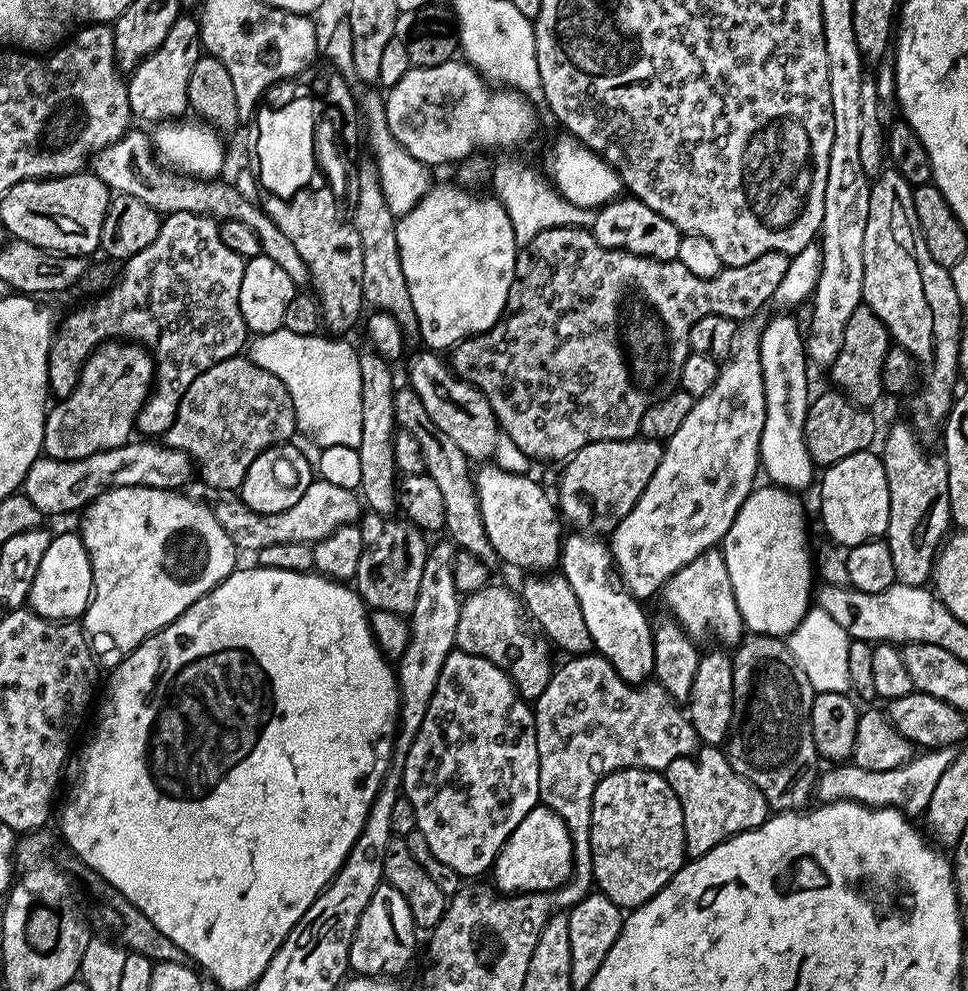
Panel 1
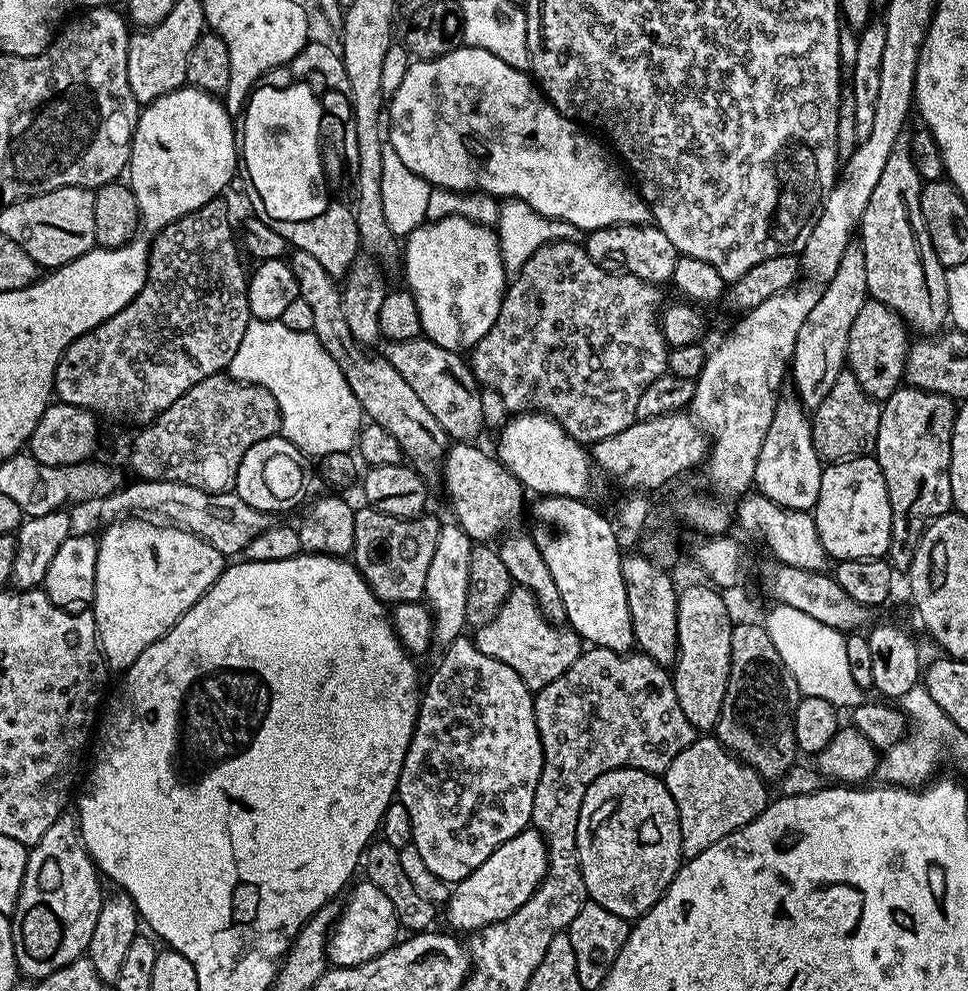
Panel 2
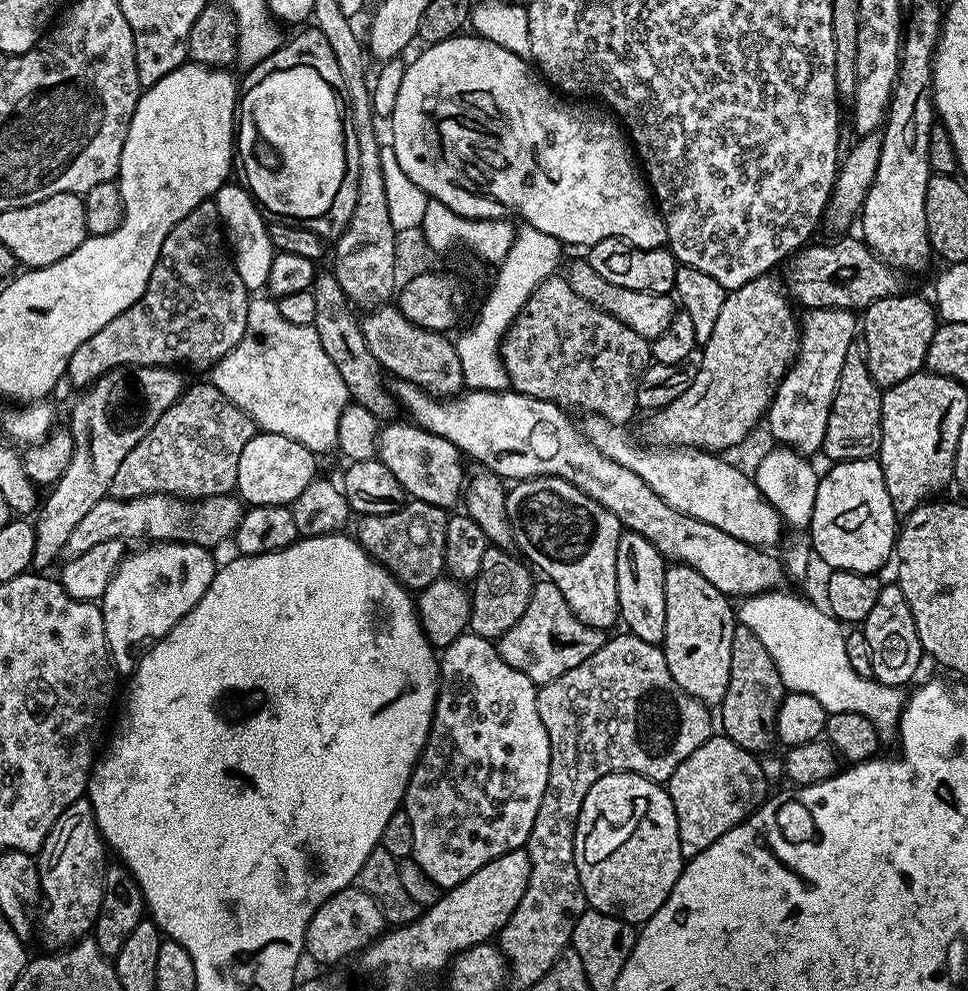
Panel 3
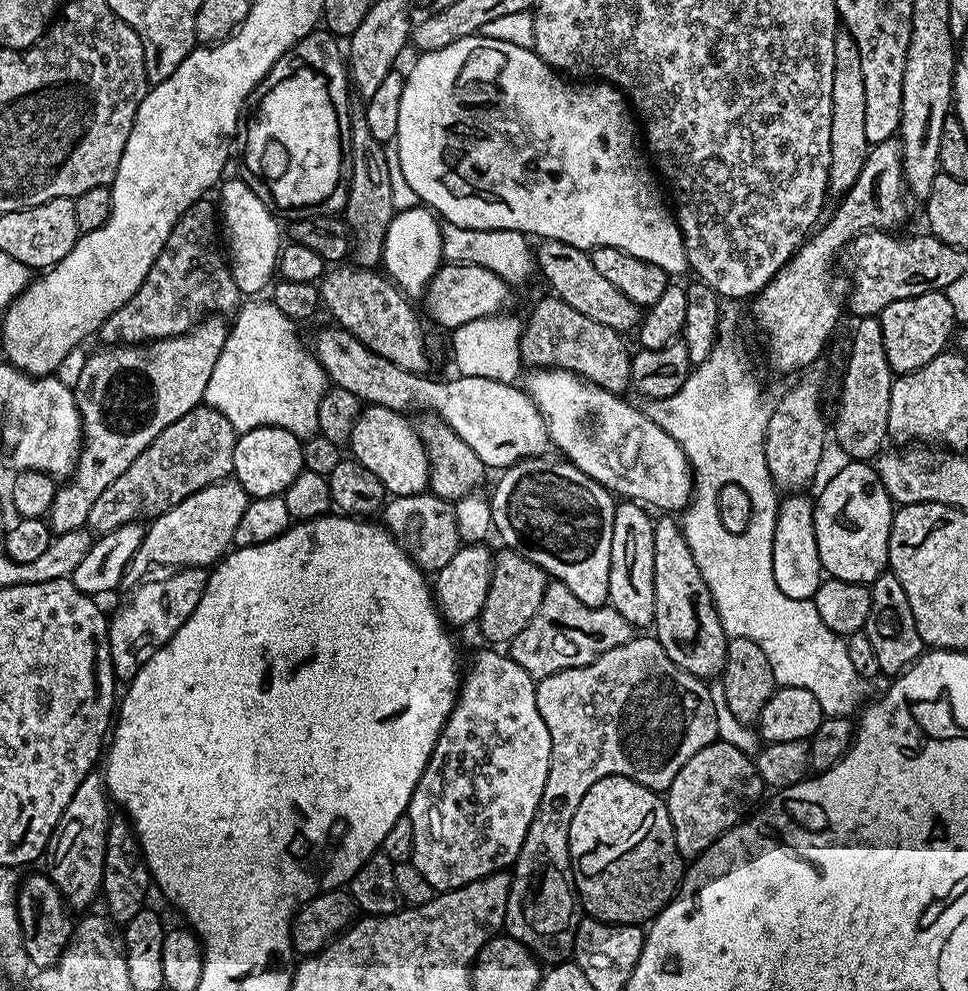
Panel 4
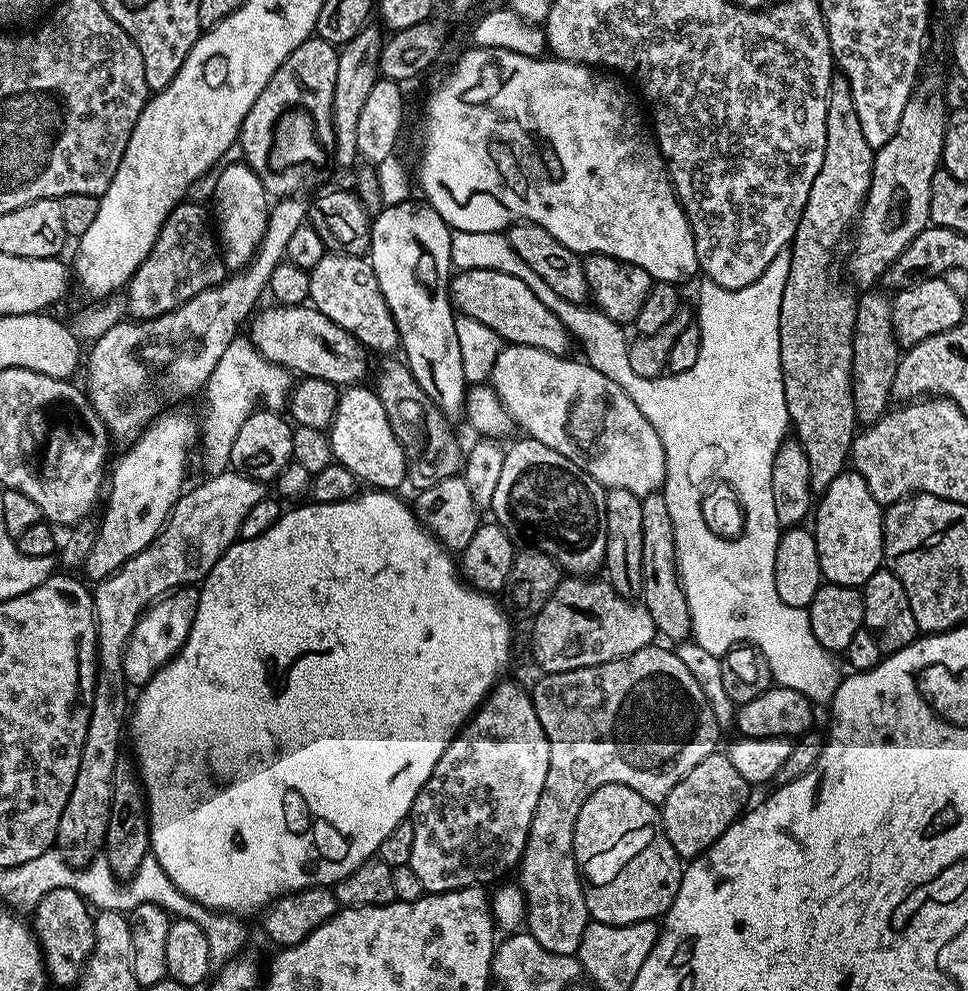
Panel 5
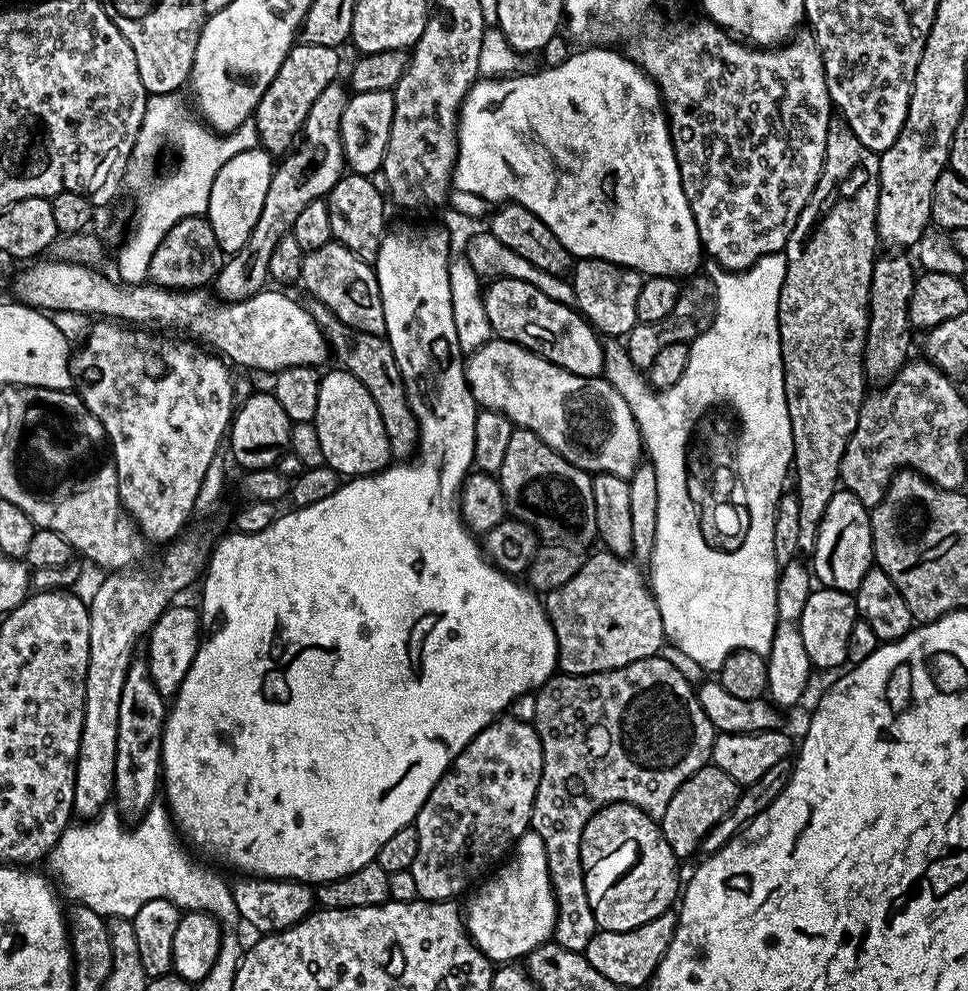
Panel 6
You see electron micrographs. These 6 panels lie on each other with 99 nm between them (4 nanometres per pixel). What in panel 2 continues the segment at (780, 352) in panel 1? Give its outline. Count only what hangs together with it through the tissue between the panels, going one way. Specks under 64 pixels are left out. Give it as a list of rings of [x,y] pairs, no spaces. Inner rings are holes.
[[[781,395],[776,401],[774,422],[766,430],[766,442],[762,442],[762,454],[758,454],[755,487],[778,506],[812,510],[818,502],[823,473],[820,455],[814,450],[809,413],[795,395]]]

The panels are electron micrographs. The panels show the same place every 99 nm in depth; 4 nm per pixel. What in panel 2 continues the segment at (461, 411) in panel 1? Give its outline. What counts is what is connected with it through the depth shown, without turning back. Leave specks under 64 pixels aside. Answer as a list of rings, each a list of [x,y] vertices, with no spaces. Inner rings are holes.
[[[431,338],[394,340],[385,343],[383,348],[384,359],[390,362],[390,366],[394,366],[394,370],[398,370],[398,374],[402,374],[402,378],[406,378],[414,394],[418,394],[426,410],[438,418],[438,426],[442,426],[449,438],[456,442],[477,439],[475,436],[485,427],[480,397],[482,388],[469,361],[461,353],[442,350],[442,346],[434,343]]]

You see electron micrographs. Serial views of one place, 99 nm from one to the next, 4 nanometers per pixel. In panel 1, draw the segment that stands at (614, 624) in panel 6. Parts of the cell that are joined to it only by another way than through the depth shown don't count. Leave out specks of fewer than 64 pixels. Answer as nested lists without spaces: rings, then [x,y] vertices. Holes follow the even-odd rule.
[[[490,582],[482,590],[469,592],[461,599],[456,648],[494,662],[494,666],[498,666],[510,677],[522,699],[534,702],[540,697],[542,690],[546,690],[552,677],[553,649],[547,639],[539,635],[531,636],[527,627],[529,625],[526,623],[521,597],[517,593],[515,596],[510,589],[503,588],[496,582]]]

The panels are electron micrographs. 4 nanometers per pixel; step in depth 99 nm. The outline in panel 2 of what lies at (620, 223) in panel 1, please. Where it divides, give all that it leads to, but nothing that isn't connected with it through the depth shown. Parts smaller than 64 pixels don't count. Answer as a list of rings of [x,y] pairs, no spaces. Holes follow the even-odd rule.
[[[652,222],[612,224],[608,228],[599,228],[587,233],[582,246],[595,264],[602,264],[609,270],[628,272],[631,276],[642,278],[647,284],[657,286],[667,285],[671,281],[678,259],[674,242],[670,242],[670,238],[666,238],[666,234],[662,234],[662,230]]]

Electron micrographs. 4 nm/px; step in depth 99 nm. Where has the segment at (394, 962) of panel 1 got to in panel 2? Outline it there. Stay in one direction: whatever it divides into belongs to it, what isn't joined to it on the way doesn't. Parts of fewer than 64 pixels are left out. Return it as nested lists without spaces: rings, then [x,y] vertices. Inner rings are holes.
[[[364,878],[361,879],[361,884],[354,888],[347,893],[348,901],[345,902],[344,908],[342,904],[342,911],[337,915],[328,937],[328,960],[338,968],[358,966],[362,962],[370,962],[370,958],[378,958],[378,954],[390,950],[393,944],[397,943],[396,932],[401,931],[400,921],[396,918],[390,898],[386,898],[386,894],[378,890],[378,886]]]

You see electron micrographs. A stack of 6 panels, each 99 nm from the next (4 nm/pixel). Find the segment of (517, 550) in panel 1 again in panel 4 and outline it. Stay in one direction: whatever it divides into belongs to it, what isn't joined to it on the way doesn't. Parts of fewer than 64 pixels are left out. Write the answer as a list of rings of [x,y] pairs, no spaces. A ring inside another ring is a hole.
[[[377,404],[365,407],[352,427],[351,459],[357,460],[392,496],[418,494],[428,488],[428,455],[413,421],[403,412],[395,412]]]

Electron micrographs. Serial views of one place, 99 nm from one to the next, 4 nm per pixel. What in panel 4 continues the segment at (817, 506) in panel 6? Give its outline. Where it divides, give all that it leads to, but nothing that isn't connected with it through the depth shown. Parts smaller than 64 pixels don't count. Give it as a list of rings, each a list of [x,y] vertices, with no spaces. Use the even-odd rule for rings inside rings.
[[[837,31],[834,38],[834,86],[830,110],[830,170],[828,191],[843,194],[854,186],[868,157],[870,145],[866,138],[866,82],[862,82],[862,58],[849,32]]]

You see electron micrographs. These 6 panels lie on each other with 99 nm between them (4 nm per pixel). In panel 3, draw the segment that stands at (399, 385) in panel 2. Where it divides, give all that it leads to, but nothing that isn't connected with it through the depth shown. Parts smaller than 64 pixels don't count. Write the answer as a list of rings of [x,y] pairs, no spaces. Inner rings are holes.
[[[317,271],[310,291],[315,301],[312,327],[316,329],[318,342],[322,342],[322,350],[326,350],[330,362],[338,366],[338,374],[342,374],[342,382],[346,382],[349,397],[366,410],[370,410],[370,414],[374,414],[377,418],[395,417],[392,415],[398,412],[396,397],[386,384],[380,381],[380,376],[382,377],[380,364],[374,358],[374,354],[370,354],[366,338],[362,338],[358,318],[352,314],[353,305],[346,298],[342,286],[338,286],[338,278],[332,275],[331,271]]]

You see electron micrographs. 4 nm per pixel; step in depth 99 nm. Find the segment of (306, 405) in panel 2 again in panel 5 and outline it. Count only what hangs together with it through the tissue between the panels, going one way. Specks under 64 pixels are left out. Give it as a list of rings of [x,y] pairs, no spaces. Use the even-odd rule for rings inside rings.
[[[251,339],[232,340],[222,358],[218,358],[218,366],[214,366],[214,374],[210,374],[202,392],[202,397],[208,402],[208,409],[204,412],[204,424],[202,420],[202,448],[204,444],[204,452],[208,455],[207,471],[212,474],[225,471],[232,459],[234,438],[238,438],[242,422],[246,422],[246,418],[250,418],[250,414],[261,405],[268,410],[283,409],[293,387],[293,373],[282,366],[271,364],[256,349]]]

